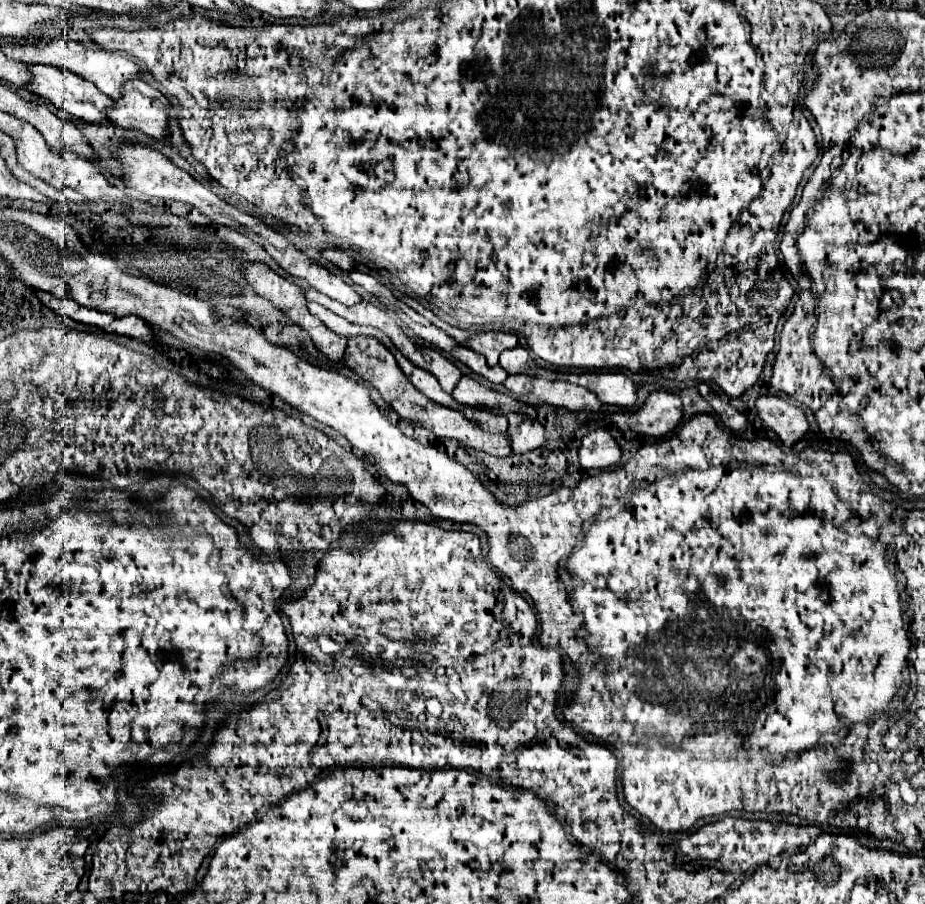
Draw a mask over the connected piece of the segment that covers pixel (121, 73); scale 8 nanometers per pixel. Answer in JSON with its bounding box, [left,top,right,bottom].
[1,39,143,99]

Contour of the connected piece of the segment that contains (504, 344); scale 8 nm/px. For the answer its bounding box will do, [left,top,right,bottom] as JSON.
[475,333,519,365]

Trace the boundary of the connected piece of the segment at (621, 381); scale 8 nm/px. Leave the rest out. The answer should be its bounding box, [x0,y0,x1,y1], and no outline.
[573,373,637,407]

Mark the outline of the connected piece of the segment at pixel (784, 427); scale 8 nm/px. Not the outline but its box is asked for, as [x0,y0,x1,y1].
[757,397,809,447]

